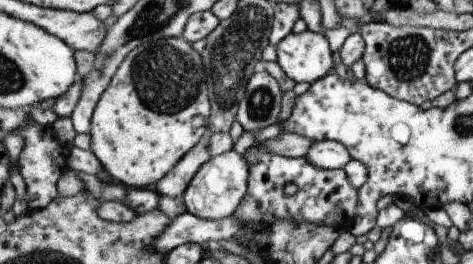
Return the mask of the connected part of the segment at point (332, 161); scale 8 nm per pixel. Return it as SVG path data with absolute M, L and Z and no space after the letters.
M328 139L311 141L303 157L318 170L342 169L350 160L349 152L343 144Z

